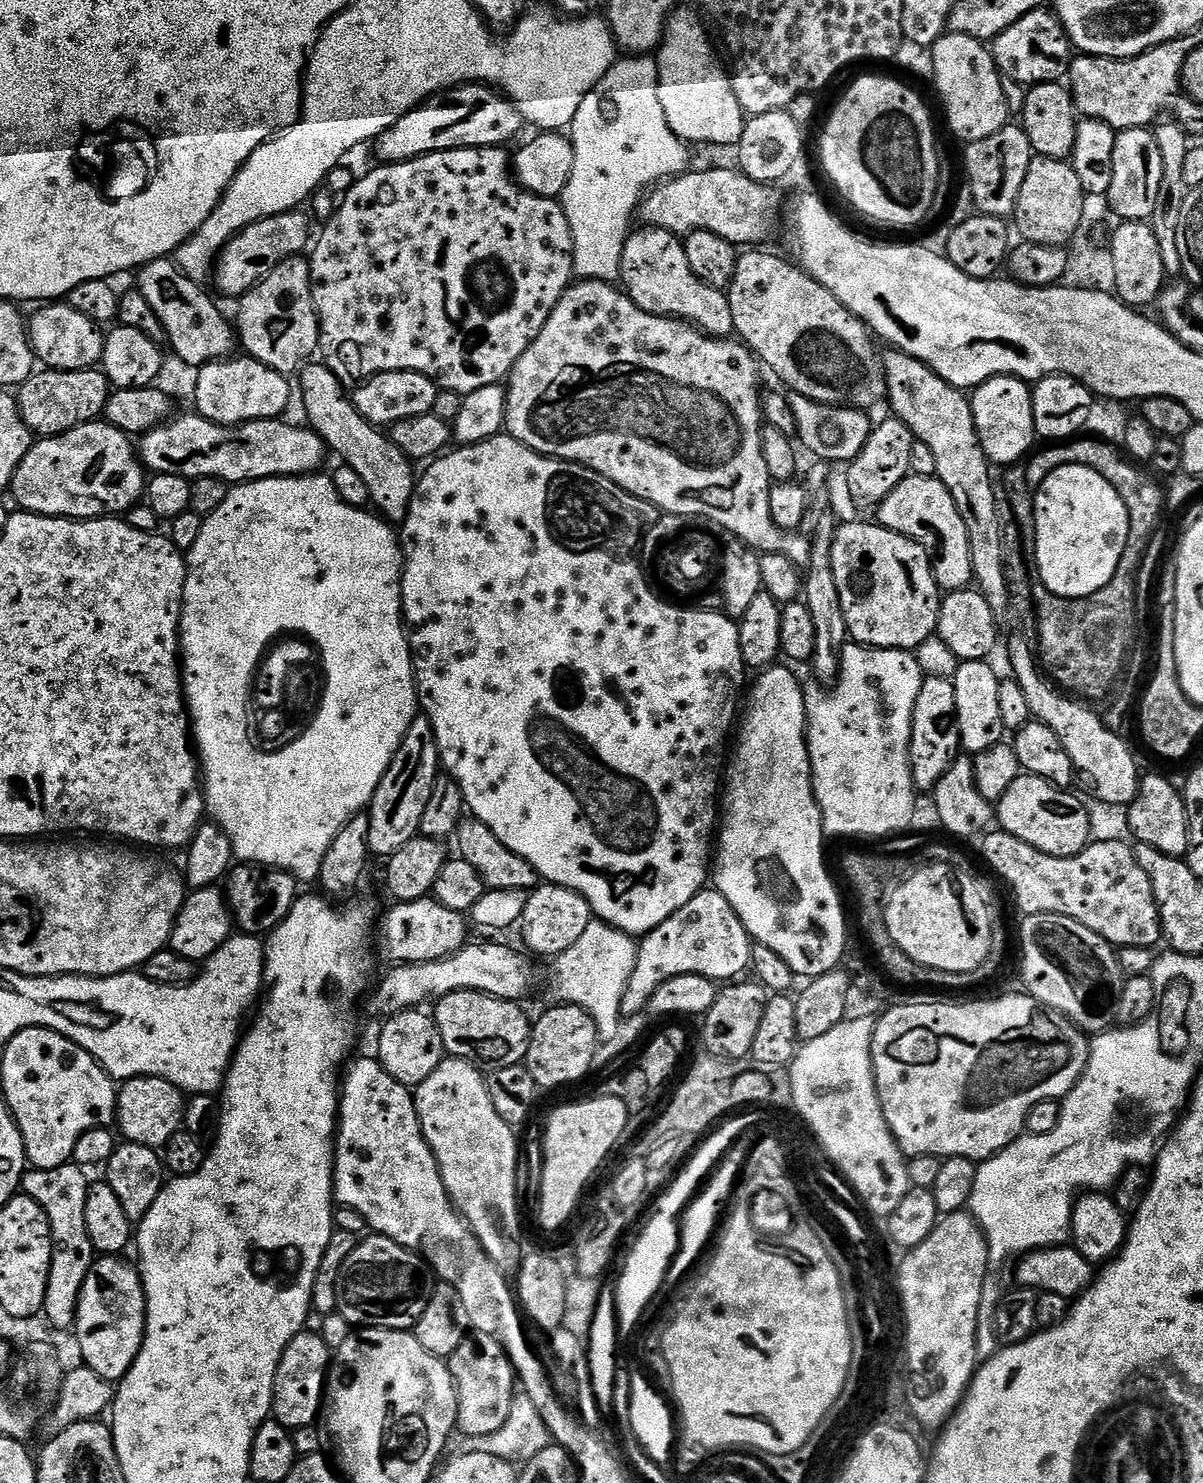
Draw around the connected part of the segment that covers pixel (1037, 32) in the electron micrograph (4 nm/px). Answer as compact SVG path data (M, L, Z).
M1047 7L1035 8L1030 14L1018 18L1018 22L991 41L990 51L1001 76L1014 78L1014 82L1025 86L1063 81L1069 75L1074 59L1074 49L1066 30L1055 11Z

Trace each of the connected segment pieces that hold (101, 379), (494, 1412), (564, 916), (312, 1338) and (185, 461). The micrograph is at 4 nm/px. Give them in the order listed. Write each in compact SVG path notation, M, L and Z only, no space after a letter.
M96 368L73 372L37 370L25 383L19 385L18 403L26 426L37 437L57 436L103 417L110 395L108 377Z
M473 1331L464 1339L462 1346L454 1350L447 1365L452 1371L452 1380L456 1383L458 1431L464 1436L494 1434L494 1430L501 1428L506 1423L506 1418L510 1418L512 1399L518 1391L516 1371L500 1343L486 1334Z
M544 882L529 891L526 910L520 919L518 932L524 935L525 949L530 948L540 956L555 958L579 945L582 934L586 934L586 926L590 926L593 919L590 902L586 902L582 894Z
M305 1330L303 1332L299 1332L298 1335L295 1336L286 1346L286 1350L282 1354L282 1358L280 1359L280 1365L278 1366L278 1370L276 1371L276 1381L274 1382L274 1390L272 1391L272 1416L274 1417L276 1423L282 1425L283 1428L287 1428L289 1430L295 1430L301 1428L302 1426L310 1426L311 1424L316 1424L318 1418L316 1415L321 1415L322 1405L326 1400L326 1385L328 1383L328 1374L330 1371L330 1351L326 1346L326 1342L323 1341L323 1338L320 1337L315 1331Z
M199 414L169 419L159 428L143 433L138 440L138 455L147 471L155 474L178 474L187 480L198 478L218 478L227 480L229 485L247 484L250 480L265 480L271 476L306 476L317 471L324 460L326 445L324 440L311 427L295 428L283 424L283 419L252 420L249 424L215 424Z

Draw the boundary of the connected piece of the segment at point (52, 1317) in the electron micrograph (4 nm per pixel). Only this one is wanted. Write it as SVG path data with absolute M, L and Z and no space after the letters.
M75 1162L58 1166L54 1170L32 1168L25 1171L22 1185L23 1195L29 1196L46 1214L52 1231L52 1261L46 1282L43 1317L53 1329L71 1329L76 1322L76 1306L80 1302L80 1291L92 1269L98 1253L90 1242L86 1230L86 1198L89 1177L84 1177L85 1169Z

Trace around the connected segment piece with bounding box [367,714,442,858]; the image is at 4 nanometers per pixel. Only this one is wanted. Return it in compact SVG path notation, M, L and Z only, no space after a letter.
M418 714L413 718L410 730L406 730L406 738L402 738L400 749L390 762L367 813L370 822L368 850L373 857L393 856L398 850L402 850L402 846L406 846L406 842L416 839L422 814L426 814L426 806L430 803L430 790L434 790L434 782L441 772L434 726L427 716Z

